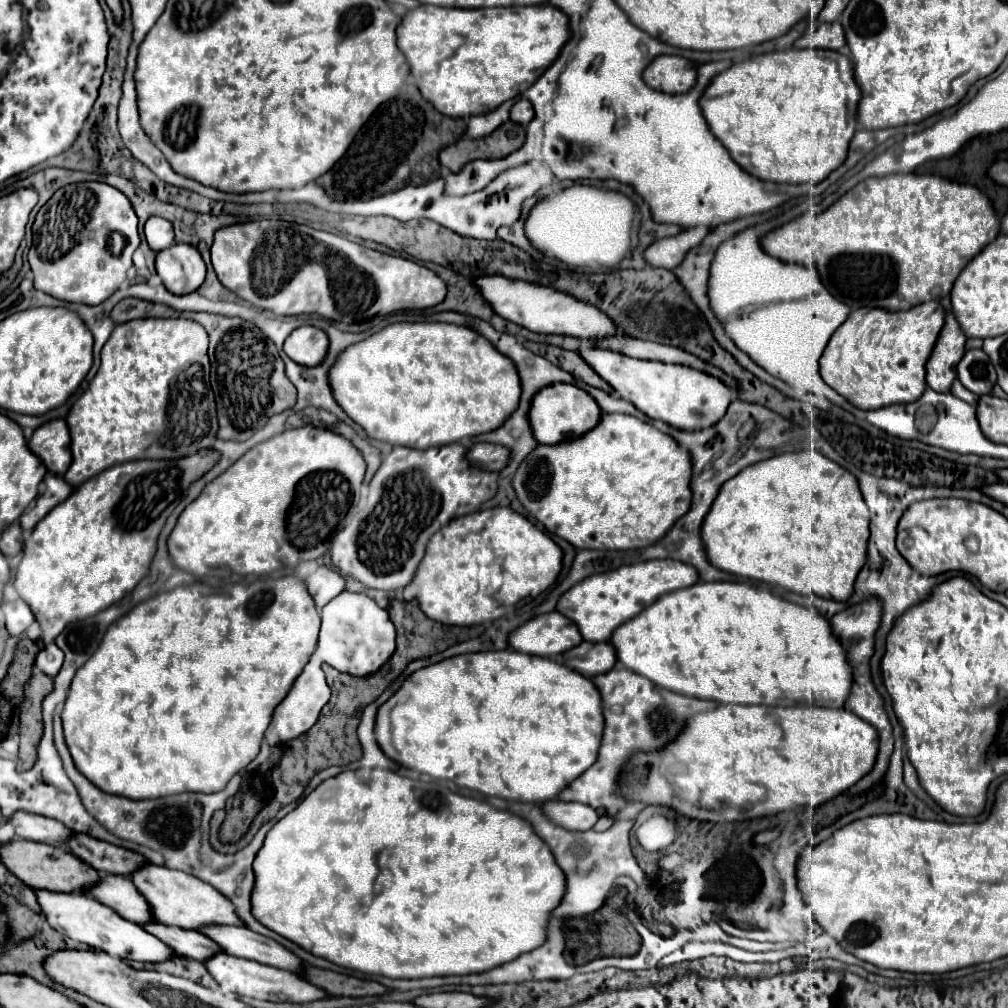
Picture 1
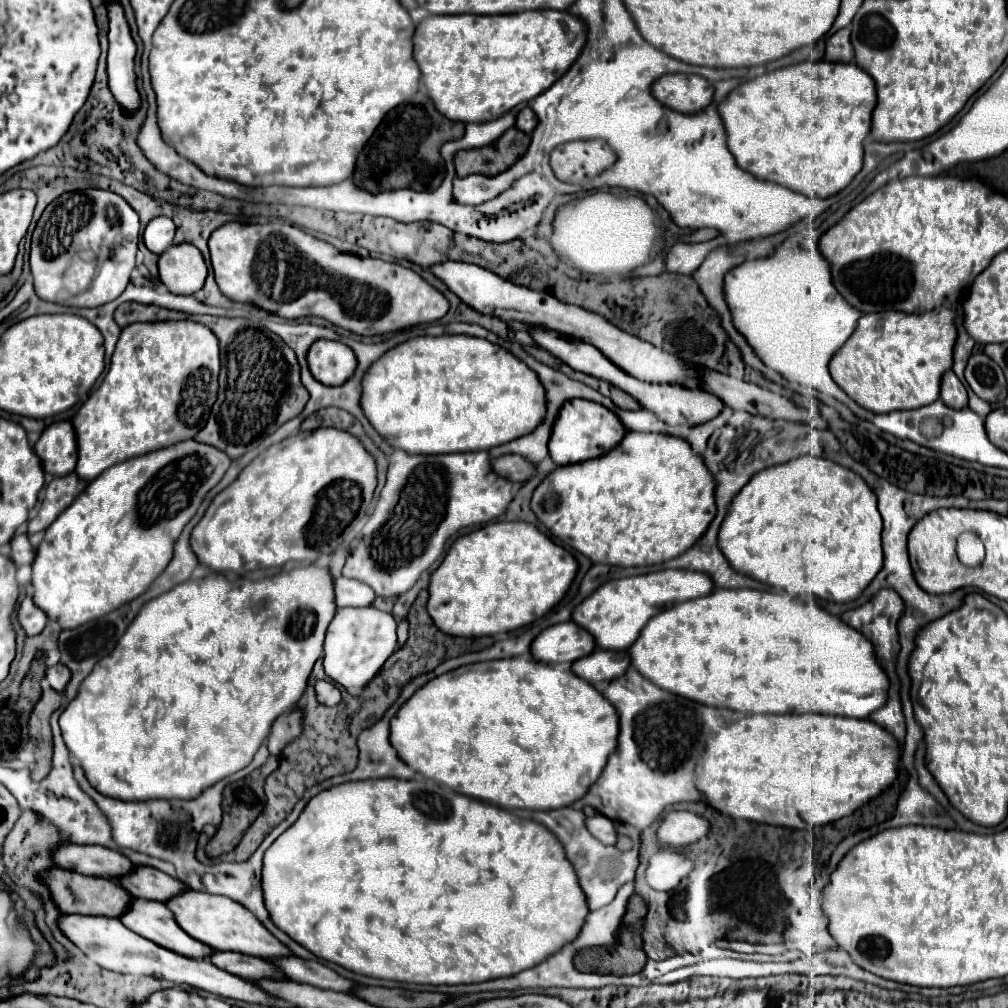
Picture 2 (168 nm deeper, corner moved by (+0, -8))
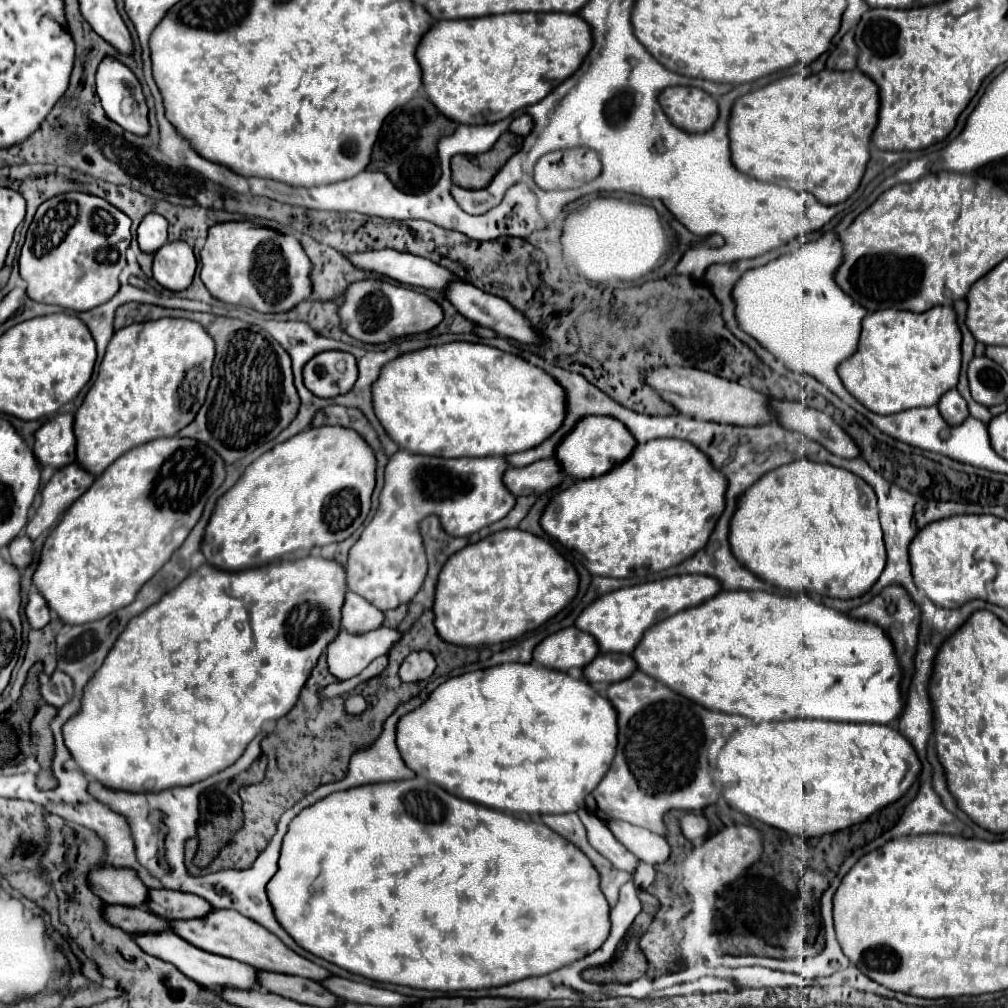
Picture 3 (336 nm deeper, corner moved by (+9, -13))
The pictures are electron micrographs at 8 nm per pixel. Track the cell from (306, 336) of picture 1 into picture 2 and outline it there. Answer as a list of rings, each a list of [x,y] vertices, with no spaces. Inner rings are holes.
[[[317,340],[309,348],[307,364],[315,380],[319,380],[321,384],[341,386],[353,376],[357,368],[357,358],[355,352],[341,342]]]

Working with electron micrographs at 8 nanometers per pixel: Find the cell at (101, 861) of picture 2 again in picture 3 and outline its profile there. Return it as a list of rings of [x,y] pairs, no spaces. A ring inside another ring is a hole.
[[[98,865],[90,869],[88,885],[104,903],[142,907],[148,899],[148,889],[138,881],[138,875],[114,865]]]

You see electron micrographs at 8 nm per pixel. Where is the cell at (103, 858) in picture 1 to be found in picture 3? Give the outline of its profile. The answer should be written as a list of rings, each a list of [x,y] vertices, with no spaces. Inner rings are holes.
[[[148,889],[150,901],[146,901],[146,907],[162,917],[164,921],[170,919],[196,919],[204,917],[212,911],[208,901],[202,901],[202,897],[182,891],[168,891],[168,889]]]

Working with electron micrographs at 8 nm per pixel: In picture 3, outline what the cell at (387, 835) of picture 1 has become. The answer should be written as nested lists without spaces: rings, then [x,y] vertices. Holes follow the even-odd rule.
[[[424,777],[336,791],[322,801],[302,809],[302,813],[298,813],[288,825],[288,833],[284,835],[278,859],[278,871],[274,873],[270,885],[266,885],[266,893],[280,925],[308,953],[372,981],[428,991],[486,989],[514,983],[524,977],[546,975],[596,951],[610,931],[608,903],[600,893],[598,873],[580,849],[576,849],[564,837],[558,837],[558,833],[552,829],[546,829],[542,823],[522,821],[508,813],[454,797]]]

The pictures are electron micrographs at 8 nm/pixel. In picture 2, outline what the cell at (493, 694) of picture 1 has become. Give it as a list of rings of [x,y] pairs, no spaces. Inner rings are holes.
[[[507,658],[507,660],[493,660],[493,662],[477,662],[469,666],[461,666],[457,670],[451,670],[431,682],[427,682],[423,688],[419,688],[395,714],[391,720],[391,744],[395,744],[395,750],[399,756],[403,756],[405,764],[415,768],[415,772],[421,772],[427,778],[433,778],[439,784],[447,784],[449,788],[457,790],[459,794],[501,806],[501,808],[529,808],[529,810],[551,810],[551,808],[565,808],[573,802],[581,800],[591,784],[597,782],[603,768],[607,766],[609,756],[617,748],[617,736],[619,736],[619,716],[613,704],[597,692],[589,682],[581,680],[573,674],[571,664],[543,664],[533,658]]]

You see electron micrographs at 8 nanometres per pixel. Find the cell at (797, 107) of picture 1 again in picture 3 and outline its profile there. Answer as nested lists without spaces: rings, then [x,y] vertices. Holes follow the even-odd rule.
[[[822,69],[810,77],[788,75],[756,91],[738,97],[728,119],[728,139],[734,167],[754,179],[808,191],[824,205],[836,205],[848,199],[864,175],[870,159],[870,135],[878,119],[878,87],[858,69],[830,71]]]

